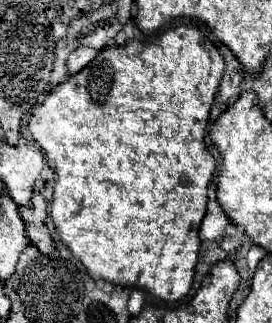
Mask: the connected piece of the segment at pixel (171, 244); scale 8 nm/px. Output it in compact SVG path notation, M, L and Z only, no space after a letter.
M177 26L165 30L163 34L151 40L131 40L125 46L107 46L101 54L85 66L79 74L71 76L67 82L55 86L41 106L37 106L29 120L29 132L37 146L47 156L49 168L55 172L55 186L53 186L53 202L51 202L51 218L61 242L73 252L75 258L85 264L89 276L93 280L105 280L115 286L123 288L139 288L149 292L151 296L159 298L161 302L179 302L187 296L193 284L193 272L197 264L199 252L199 226L207 212L207 186L215 170L215 158L207 152L205 146L205 128L209 122L209 110L213 106L215 92L223 78L223 58L217 48L197 30L191 26Z

